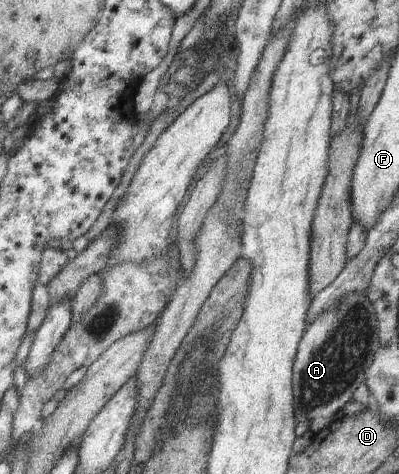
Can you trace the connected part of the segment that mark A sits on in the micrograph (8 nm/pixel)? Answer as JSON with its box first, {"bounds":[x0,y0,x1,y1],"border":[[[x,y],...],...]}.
{"bounds":[294,292,380,433],"border":[[[367,292],[348,294],[336,307],[321,313],[315,322],[308,326],[294,360],[294,409],[298,422],[307,422],[313,433],[320,433],[331,426],[341,416],[343,406],[353,398],[357,386],[366,382],[369,367],[373,364],[380,346],[379,318],[376,306]]]}

